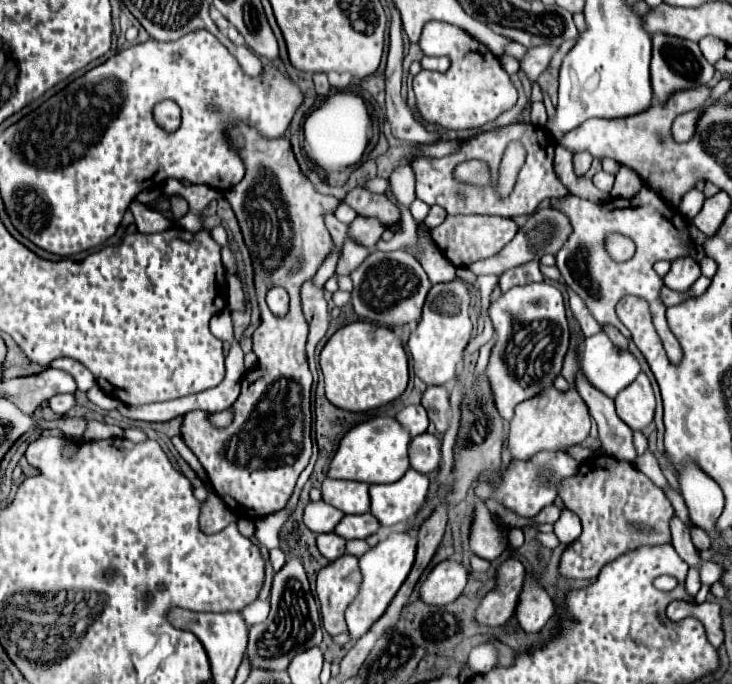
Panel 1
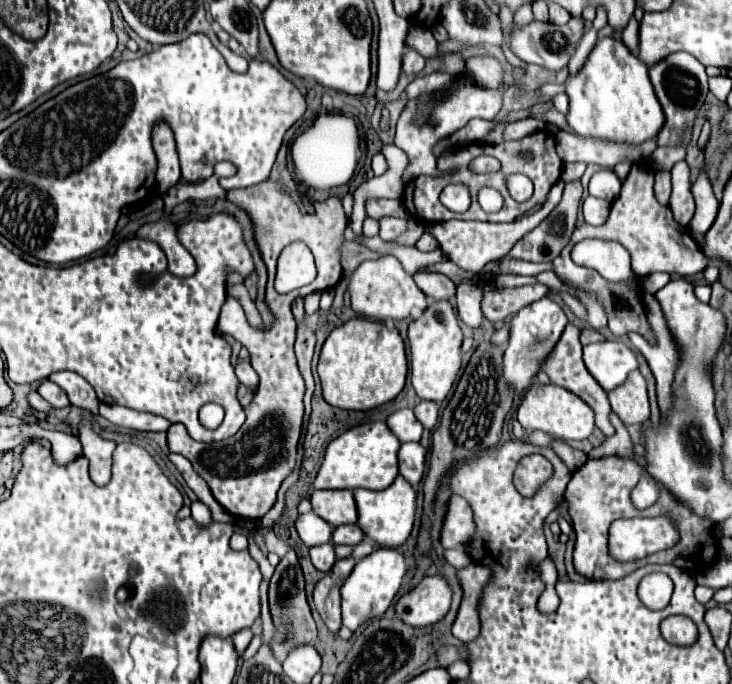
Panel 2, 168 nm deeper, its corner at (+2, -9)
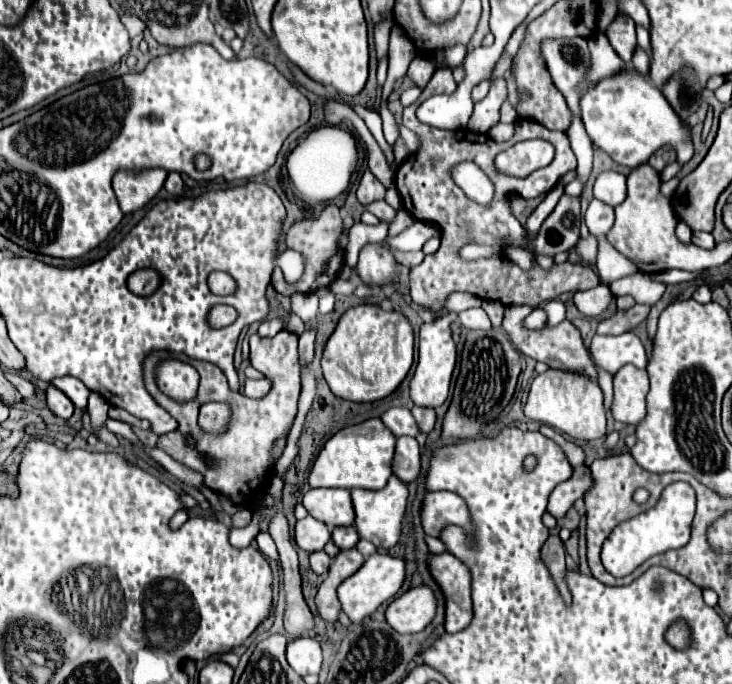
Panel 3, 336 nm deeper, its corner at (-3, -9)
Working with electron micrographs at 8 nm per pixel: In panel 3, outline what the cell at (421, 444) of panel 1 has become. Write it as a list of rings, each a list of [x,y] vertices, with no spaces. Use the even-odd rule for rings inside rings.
[[[404,436],[398,440],[400,444],[396,444],[396,454],[394,454],[394,462],[392,462],[392,470],[394,476],[398,476],[402,482],[412,482],[420,476],[420,450],[418,450],[418,442],[416,438]]]

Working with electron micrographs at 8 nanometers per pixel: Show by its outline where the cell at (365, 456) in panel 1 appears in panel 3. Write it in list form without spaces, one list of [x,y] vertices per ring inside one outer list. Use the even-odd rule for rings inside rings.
[[[370,418],[362,424],[348,426],[334,434],[320,450],[308,482],[312,488],[368,488],[382,490],[392,476],[392,458],[394,458],[396,438],[380,422],[380,418]]]

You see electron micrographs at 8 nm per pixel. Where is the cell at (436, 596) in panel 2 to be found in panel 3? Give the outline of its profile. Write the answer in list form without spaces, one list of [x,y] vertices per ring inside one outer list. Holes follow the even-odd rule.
[[[426,584],[410,588],[398,596],[386,610],[388,624],[400,634],[422,632],[436,616],[436,596],[434,590]]]

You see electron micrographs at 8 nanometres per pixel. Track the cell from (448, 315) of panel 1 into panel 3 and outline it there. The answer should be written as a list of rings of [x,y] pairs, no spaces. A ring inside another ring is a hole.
[[[444,314],[436,318],[430,324],[420,326],[420,336],[418,336],[418,348],[420,348],[420,358],[416,372],[410,380],[410,398],[414,400],[416,406],[428,406],[428,408],[438,408],[440,404],[446,402],[448,390],[450,390],[450,380],[452,372],[456,366],[456,344],[452,340],[452,316]]]

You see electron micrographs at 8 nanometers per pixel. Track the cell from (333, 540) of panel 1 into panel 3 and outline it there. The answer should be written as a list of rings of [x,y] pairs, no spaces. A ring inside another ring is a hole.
[[[324,550],[310,554],[310,568],[312,568],[316,574],[324,574],[324,572],[330,568],[330,564],[332,564],[332,558],[330,558]]]

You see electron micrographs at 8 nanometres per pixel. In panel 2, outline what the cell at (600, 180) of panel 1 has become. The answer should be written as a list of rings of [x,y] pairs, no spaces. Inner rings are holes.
[[[599,170],[591,176],[591,182],[589,182],[591,196],[613,202],[619,196],[619,190],[621,190],[621,180],[613,170]]]

